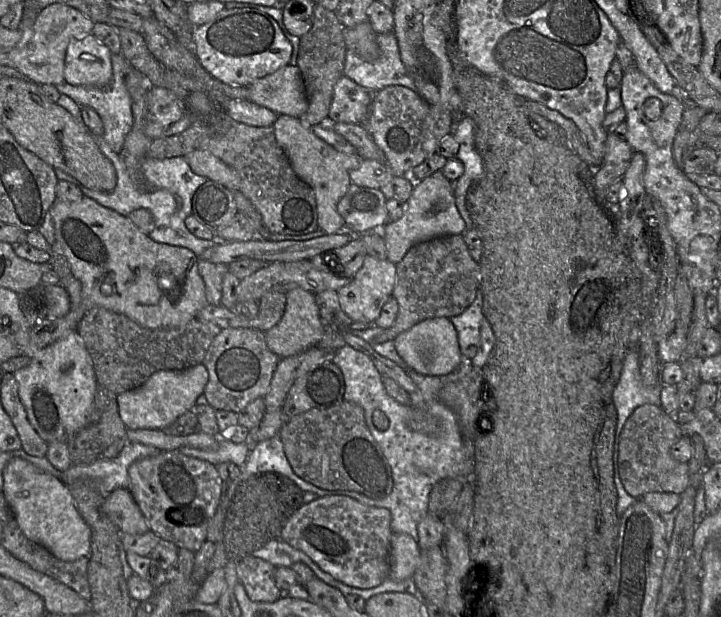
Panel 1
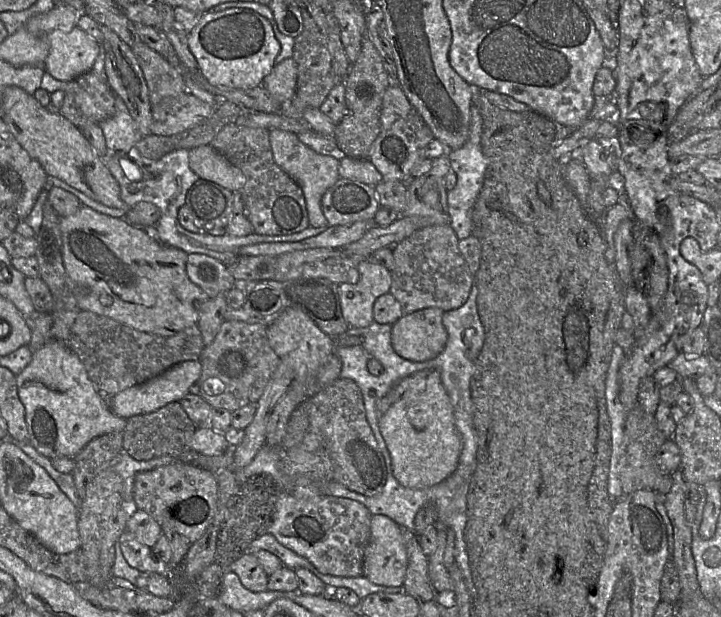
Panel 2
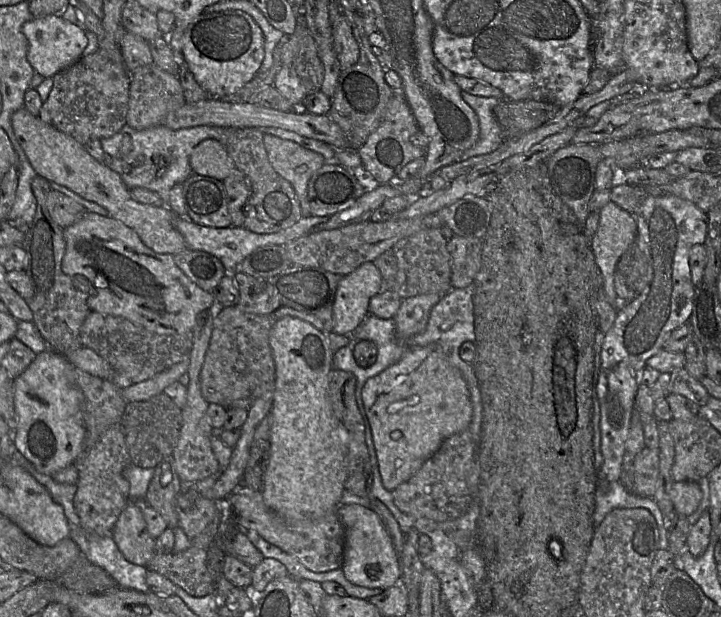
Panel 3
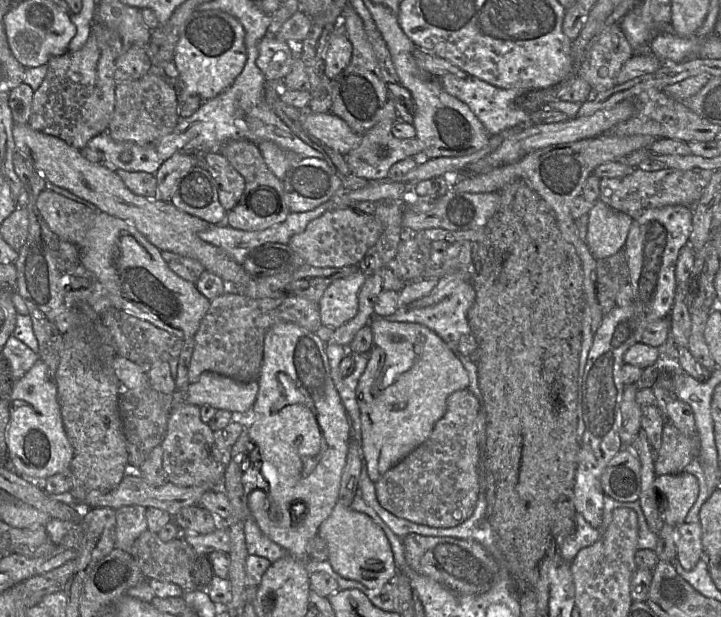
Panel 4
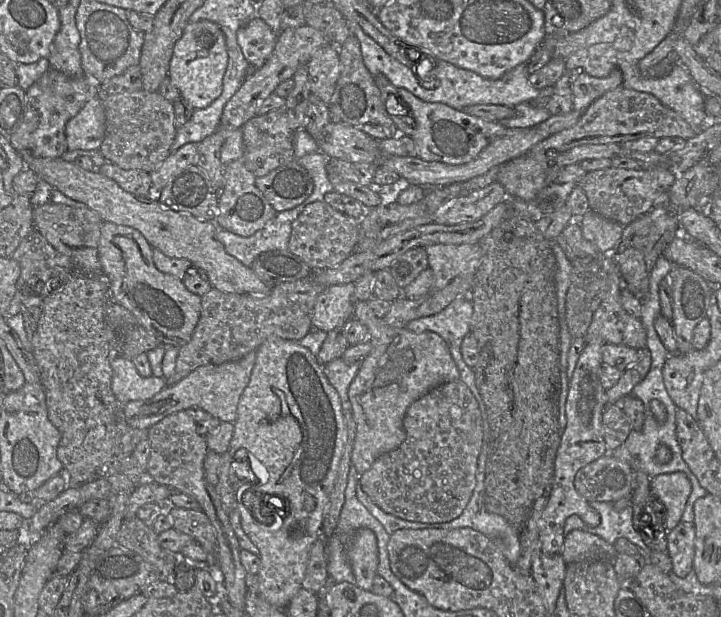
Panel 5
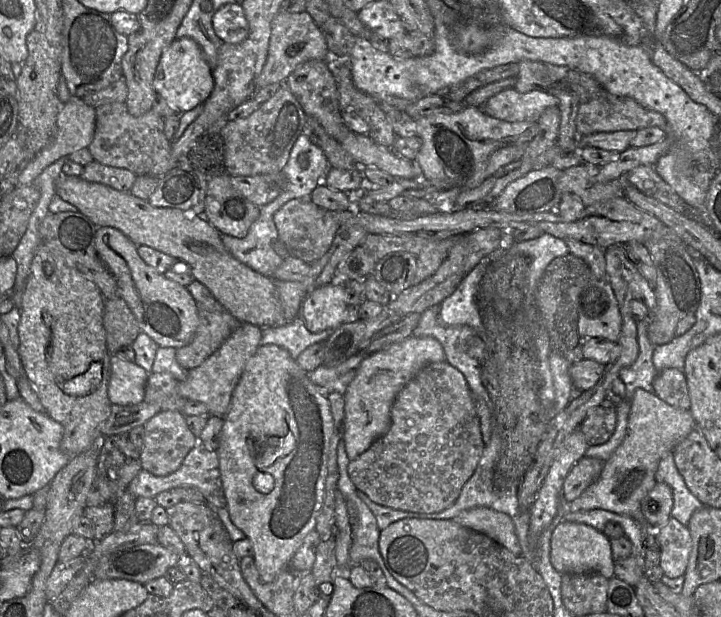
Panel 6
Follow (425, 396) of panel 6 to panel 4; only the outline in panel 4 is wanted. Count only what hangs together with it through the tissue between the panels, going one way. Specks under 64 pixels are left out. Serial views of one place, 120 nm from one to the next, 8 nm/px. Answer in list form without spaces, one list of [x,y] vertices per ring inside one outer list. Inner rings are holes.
[[[463,389],[450,394],[446,404],[446,412],[429,438],[375,483],[377,499],[384,509],[399,518],[435,528],[455,527],[467,520],[479,492],[479,401],[468,389]]]

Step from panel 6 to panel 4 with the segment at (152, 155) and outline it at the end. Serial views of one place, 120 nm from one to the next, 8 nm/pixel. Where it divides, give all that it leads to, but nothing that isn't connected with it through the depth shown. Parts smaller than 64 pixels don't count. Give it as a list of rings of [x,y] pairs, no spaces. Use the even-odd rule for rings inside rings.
[[[153,72],[116,86],[115,107],[107,134],[117,142],[145,145],[171,133],[179,121],[176,91]]]

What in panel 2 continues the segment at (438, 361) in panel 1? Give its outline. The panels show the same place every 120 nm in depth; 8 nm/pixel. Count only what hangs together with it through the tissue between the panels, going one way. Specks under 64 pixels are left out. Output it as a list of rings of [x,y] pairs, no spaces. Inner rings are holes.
[[[430,307],[401,315],[391,329],[391,344],[394,351],[412,362],[425,362],[436,358],[444,350],[448,338],[442,322],[443,314],[444,311],[441,309]]]

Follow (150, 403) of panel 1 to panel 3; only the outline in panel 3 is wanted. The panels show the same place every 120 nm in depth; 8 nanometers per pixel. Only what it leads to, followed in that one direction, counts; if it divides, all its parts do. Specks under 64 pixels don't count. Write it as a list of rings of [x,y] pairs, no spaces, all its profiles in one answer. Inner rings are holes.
[[[184,359],[145,381],[123,389],[122,396],[127,403],[148,400],[157,394],[163,393],[164,389],[170,384],[178,382],[180,377],[187,373],[188,367],[189,359]]]

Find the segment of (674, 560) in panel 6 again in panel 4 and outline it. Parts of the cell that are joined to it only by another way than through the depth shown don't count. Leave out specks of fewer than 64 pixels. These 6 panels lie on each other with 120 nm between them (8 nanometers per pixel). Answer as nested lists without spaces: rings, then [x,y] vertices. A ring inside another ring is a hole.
[[[699,521],[676,527],[676,558],[685,570],[692,570],[703,555],[701,537]]]

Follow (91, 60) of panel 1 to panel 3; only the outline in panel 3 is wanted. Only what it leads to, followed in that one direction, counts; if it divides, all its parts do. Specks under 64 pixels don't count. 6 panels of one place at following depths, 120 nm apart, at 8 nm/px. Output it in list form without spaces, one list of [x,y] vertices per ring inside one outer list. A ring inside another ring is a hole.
[[[58,14],[34,17],[23,24],[22,32],[28,42],[27,60],[34,71],[44,78],[52,78],[76,63],[84,55],[88,44],[85,32]]]

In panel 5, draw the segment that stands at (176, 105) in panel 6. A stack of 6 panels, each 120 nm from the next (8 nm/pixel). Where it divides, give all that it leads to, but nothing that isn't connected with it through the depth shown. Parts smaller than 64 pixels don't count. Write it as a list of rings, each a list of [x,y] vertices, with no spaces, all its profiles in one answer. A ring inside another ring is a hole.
[[[209,20],[189,22],[174,45],[168,77],[192,108],[202,109],[221,94],[227,64],[226,41],[220,26]]]

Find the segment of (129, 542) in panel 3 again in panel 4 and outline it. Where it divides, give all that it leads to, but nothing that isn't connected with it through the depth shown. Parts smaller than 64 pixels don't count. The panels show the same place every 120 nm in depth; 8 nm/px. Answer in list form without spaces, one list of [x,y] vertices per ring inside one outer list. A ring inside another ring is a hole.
[[[127,505],[116,509],[116,547],[132,553],[135,540],[148,529],[146,508]]]

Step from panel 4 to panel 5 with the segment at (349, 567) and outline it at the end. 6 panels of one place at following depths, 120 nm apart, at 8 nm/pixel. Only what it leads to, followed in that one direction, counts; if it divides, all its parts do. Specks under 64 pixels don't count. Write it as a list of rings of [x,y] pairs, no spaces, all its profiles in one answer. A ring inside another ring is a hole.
[[[368,528],[356,530],[350,537],[350,546],[347,551],[348,559],[356,578],[356,585],[371,591],[374,577],[378,574],[378,544],[375,533]]]

